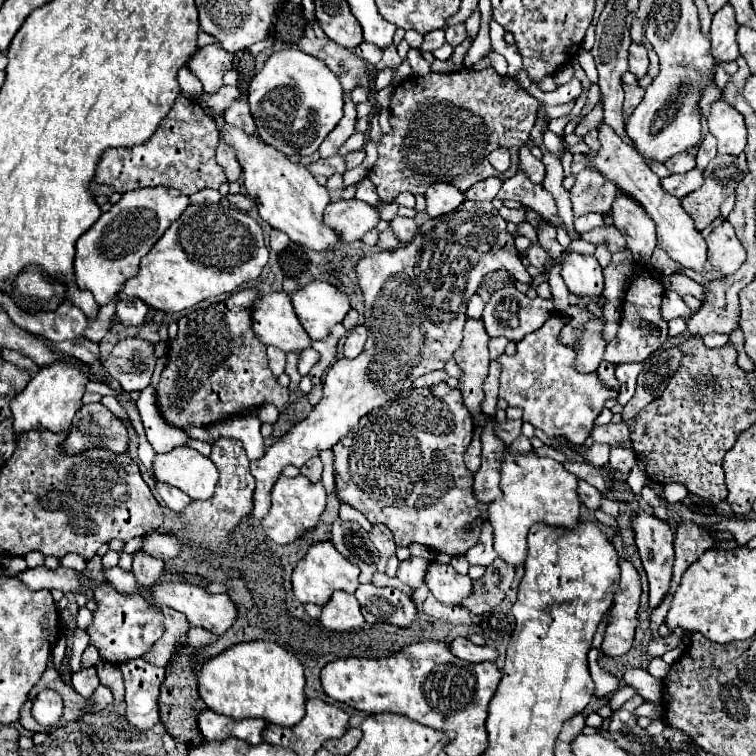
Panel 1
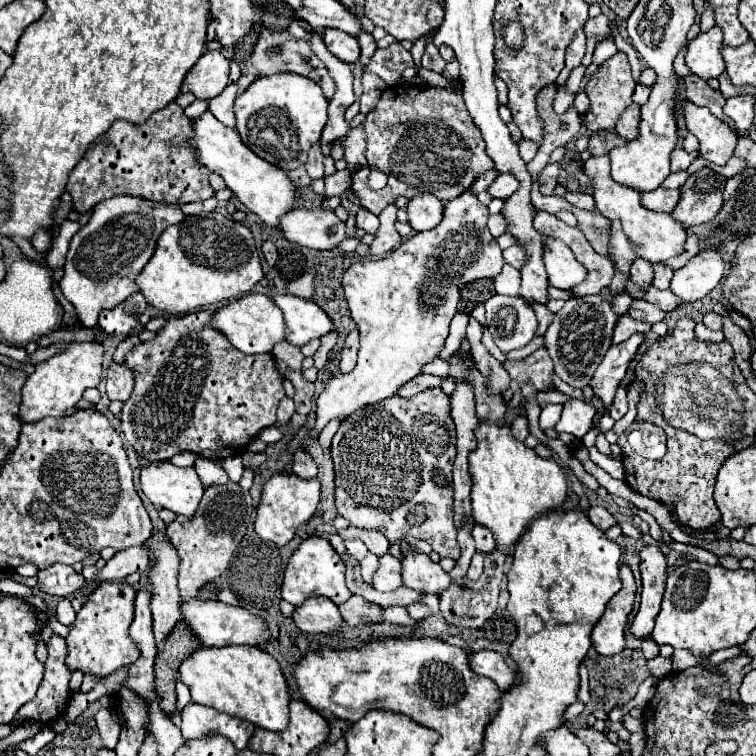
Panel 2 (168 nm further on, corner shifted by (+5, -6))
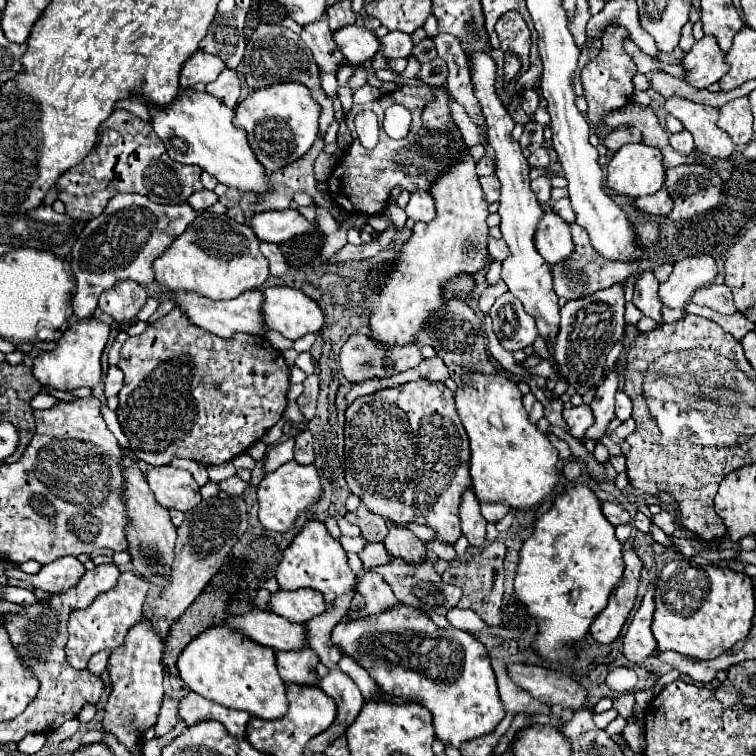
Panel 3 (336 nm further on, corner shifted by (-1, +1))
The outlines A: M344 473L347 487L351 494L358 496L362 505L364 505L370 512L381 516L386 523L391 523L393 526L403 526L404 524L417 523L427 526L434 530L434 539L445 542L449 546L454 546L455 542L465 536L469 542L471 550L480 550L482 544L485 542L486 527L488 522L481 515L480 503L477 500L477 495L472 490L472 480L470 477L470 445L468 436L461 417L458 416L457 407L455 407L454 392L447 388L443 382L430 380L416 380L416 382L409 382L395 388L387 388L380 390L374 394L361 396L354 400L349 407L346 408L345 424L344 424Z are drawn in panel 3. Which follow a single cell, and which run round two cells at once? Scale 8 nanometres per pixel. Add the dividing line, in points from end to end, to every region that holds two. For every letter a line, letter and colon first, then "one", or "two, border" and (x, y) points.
A: two, border (471, 487), (467, 487), (462, 492), (459, 500), (458, 516), (462, 534)

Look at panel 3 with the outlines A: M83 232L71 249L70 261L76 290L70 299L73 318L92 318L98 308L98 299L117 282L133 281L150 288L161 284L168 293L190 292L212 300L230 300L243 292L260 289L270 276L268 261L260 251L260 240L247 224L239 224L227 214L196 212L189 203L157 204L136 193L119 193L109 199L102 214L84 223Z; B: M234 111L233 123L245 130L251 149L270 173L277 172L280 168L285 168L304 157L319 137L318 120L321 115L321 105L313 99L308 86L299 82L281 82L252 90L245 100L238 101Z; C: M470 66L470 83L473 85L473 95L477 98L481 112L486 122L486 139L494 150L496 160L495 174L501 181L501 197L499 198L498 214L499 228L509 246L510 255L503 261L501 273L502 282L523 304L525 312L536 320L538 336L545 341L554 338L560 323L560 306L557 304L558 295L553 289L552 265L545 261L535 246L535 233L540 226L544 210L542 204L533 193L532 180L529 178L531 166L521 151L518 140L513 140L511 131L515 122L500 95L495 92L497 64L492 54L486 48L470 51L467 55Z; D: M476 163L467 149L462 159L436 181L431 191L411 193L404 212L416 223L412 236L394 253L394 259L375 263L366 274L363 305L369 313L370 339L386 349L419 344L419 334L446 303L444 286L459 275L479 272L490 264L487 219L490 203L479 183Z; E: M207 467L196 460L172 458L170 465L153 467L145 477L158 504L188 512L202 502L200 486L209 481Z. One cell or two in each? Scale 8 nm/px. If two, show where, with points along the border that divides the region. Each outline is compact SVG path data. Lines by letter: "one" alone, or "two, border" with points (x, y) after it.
A: two, border (198, 213), (153, 261), (151, 269), (155, 283)
B: one
C: one
D: two, border (430, 191), (430, 195), (434, 200), (435, 215), (428, 222), (416, 223)
E: two, border (170, 465), (185, 468), (199, 487)

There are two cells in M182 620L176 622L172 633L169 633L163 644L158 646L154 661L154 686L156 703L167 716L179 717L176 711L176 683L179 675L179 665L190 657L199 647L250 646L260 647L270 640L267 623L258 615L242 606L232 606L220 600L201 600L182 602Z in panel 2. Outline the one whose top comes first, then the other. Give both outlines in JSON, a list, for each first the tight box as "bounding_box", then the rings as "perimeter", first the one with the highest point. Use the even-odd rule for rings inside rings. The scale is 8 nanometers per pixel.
[{"bounding_box":[182,600,270,647],"perimeter":[[[201,600],[182,602],[182,622],[191,628],[204,647],[250,646],[260,647],[270,640],[267,623],[258,615],[242,606],[232,606],[220,600]]]},{"bounding_box":[154,620,201,717],"perimeter":[[[182,620],[176,622],[172,633],[158,646],[154,661],[156,703],[167,716],[179,717],[176,711],[179,665],[201,646],[198,637]]]}]

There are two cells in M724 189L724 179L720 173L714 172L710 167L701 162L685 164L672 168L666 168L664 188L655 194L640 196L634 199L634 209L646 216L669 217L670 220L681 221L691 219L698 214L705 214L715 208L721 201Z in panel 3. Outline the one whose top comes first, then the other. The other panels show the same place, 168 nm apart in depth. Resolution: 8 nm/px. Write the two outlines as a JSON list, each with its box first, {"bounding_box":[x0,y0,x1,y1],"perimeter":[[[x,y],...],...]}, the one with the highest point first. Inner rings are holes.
[{"bounding_box":[664,162,724,220],"perimeter":[[[701,162],[666,168],[664,187],[673,198],[670,220],[691,219],[705,214],[721,201],[724,179]]]},{"bounding_box":[632,187,674,217],"perimeter":[[[665,187],[655,192],[655,194],[640,196],[640,198],[634,199],[632,204],[634,205],[634,209],[646,216],[655,217],[667,216],[674,206],[673,198]]]}]

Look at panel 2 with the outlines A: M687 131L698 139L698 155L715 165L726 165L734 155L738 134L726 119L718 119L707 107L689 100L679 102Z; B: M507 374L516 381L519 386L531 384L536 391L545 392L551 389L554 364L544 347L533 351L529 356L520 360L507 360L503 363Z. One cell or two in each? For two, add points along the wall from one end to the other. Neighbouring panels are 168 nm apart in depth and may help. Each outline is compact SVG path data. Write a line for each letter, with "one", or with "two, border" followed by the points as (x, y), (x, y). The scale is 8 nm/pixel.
A: one
B: one

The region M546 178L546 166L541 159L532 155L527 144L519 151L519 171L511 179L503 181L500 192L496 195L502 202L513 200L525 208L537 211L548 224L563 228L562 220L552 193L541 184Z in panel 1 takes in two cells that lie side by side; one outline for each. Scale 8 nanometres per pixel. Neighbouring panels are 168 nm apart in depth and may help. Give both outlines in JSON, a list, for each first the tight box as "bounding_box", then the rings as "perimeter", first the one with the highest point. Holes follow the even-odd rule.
[{"bounding_box":[519,144,546,184],"perimeter":[[[527,144],[523,145],[519,151],[519,170],[523,170],[533,183],[541,184],[546,178],[546,166],[541,159],[532,155]]]},{"bounding_box":[496,170,563,228],"perimeter":[[[519,170],[511,179],[503,181],[496,197],[502,202],[517,201],[525,208],[537,211],[537,214],[553,227],[563,228],[552,193],[542,184],[533,183],[523,170]]]}]

